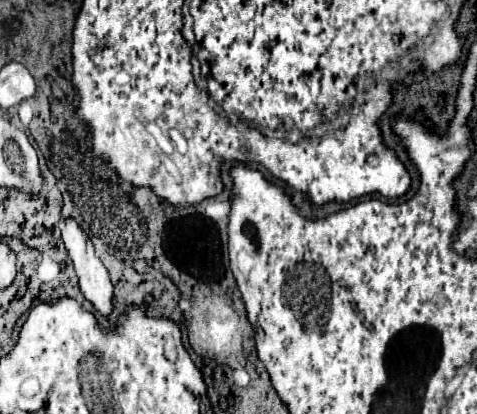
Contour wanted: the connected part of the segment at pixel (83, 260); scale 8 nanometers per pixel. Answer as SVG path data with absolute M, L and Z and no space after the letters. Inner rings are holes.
M65 218L61 220L61 236L75 264L81 292L103 316L107 316L113 308L113 284L109 280L107 268L93 252L89 234L81 230L75 218Z

